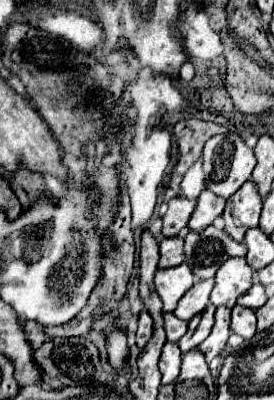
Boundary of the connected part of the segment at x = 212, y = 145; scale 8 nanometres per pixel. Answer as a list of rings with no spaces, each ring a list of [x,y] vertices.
[[[235,132],[217,134],[203,148],[207,188],[221,198],[235,194],[251,178],[253,168],[253,150],[247,148],[243,138]]]

